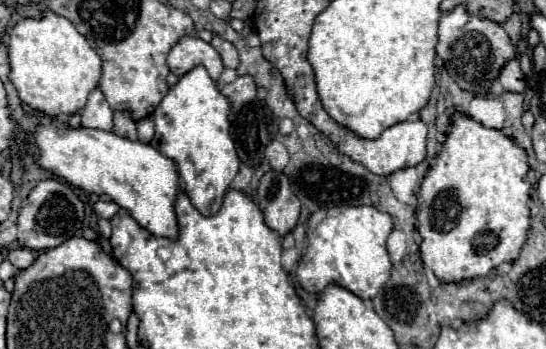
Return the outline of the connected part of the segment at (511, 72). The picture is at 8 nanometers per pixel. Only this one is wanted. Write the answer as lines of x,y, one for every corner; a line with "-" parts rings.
512,59
500,73
500,77
494,81
492,85
492,93
494,95
502,95
504,91
524,91
526,83
524,83
524,73
520,71
520,65
516,59

